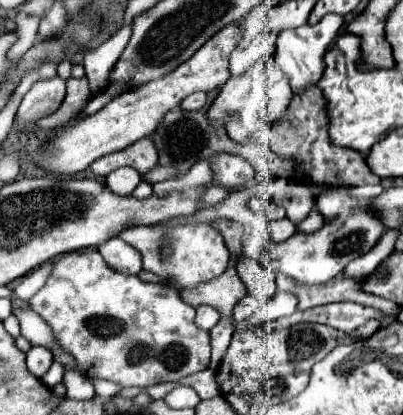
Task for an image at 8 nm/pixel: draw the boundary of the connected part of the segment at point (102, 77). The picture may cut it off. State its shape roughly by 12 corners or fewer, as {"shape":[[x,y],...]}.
{"shape":[[132,23],[84,56],[92,94],[108,76],[132,36]]}

